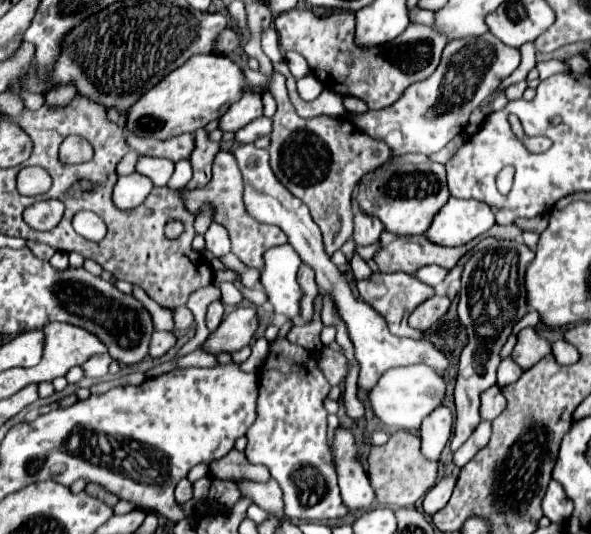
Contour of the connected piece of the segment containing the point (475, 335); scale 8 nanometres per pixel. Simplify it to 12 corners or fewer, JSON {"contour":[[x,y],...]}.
{"contour":[[496,240],[462,272],[468,346],[456,380],[456,452],[480,424],[500,350],[528,312],[534,252]]}

